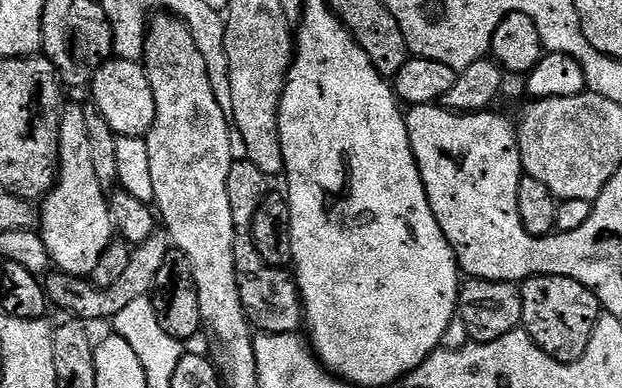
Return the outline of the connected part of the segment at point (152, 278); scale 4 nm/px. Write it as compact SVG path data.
M156 232L149 240L145 240L145 244L141 247L132 249L131 259L127 271L121 275L117 280L117 284L113 284L109 288L101 288L96 286L91 281L90 277L78 278L72 274L65 274L62 272L51 272L46 275L45 285L47 288L47 301L52 307L56 306L56 311L71 314L74 318L82 318L84 322L88 324L94 324L94 322L103 322L106 320L114 320L117 316L117 312L122 312L128 306L133 304L133 300L141 300L148 297L156 289L159 275L163 273L165 267L168 265L167 253L172 253L173 243L166 233Z

